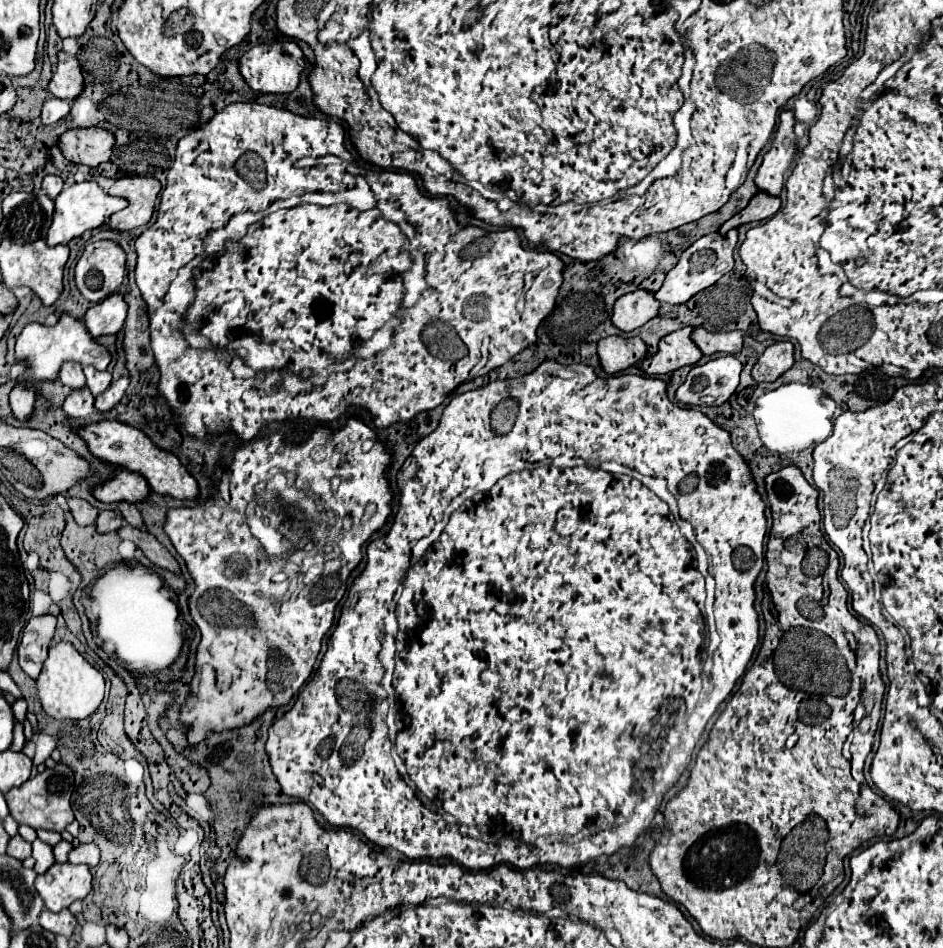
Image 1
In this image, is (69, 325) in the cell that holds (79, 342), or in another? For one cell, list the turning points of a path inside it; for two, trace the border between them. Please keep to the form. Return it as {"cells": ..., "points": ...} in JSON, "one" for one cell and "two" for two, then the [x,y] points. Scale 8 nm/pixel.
{"cells":"one","points":[[75,334]]}

